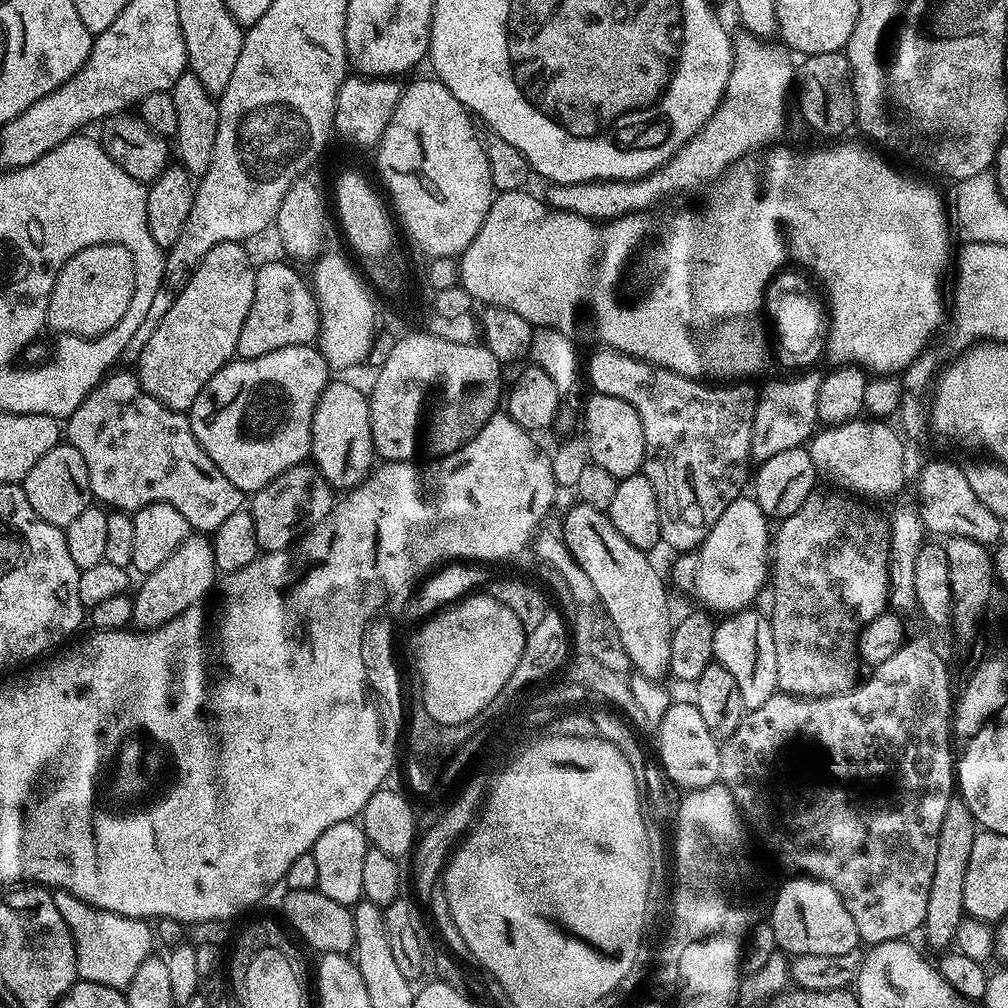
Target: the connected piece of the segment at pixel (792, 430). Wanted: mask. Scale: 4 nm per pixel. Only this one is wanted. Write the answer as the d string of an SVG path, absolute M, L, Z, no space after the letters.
M816 370L788 374L785 380L772 380L759 389L756 398L754 433L751 435L751 454L755 461L763 462L781 453L807 443L818 426L818 390L822 379Z

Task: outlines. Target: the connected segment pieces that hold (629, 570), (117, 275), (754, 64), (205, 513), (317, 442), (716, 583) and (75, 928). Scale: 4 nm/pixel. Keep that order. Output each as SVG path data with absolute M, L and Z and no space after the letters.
M579 502L573 505L564 516L564 544L574 561L594 582L599 607L622 640L631 667L652 679L663 677L670 662L674 615L668 605L668 592L664 589L659 570L648 561L649 553L638 550L638 546L630 546L630 542L614 530L614 522L610 522L607 512L599 512L594 510L594 506Z
M101 241L74 253L56 275L45 323L58 334L98 337L125 314L134 288L133 256L121 244Z
M747 34L735 37L732 74L718 110L708 119L706 126L702 126L702 130L698 130L698 134L683 144L661 168L638 180L551 185L546 195L548 207L597 222L644 214L655 209L652 207L662 203L667 196L680 196L695 188L707 189L734 162L775 145L788 124L788 91L794 88L794 64L792 68L793 57L787 51L784 53L770 44Z
M113 370L101 380L98 386L94 386L94 390L90 390L90 394L86 394L86 398L82 398L78 410L74 410L74 414L67 417L66 440L67 443L74 446L74 450L78 450L78 454L82 454L82 458L86 462L86 474L90 474L90 490L93 497L109 509L131 514L137 512L142 506L167 502L170 506L174 506L174 510L178 510L178 514L182 514L182 518L186 518L189 529L200 534L211 534L216 531L218 526L222 526L225 518L230 518L230 514L234 514L239 508L245 507L245 493L240 492L238 486L234 486L234 482L230 482L230 478L226 478L226 474L222 474L222 470L218 470L218 466L214 466L214 462L210 462L210 454L206 454L206 450L202 450L198 438L194 438L187 415L166 407L162 402L158 402L158 398L154 398L146 392L140 384L140 380L136 377L135 371L119 372L119 370Z
M336 379L324 387L314 412L310 456L326 482L336 490L354 489L373 475L378 457L370 430L370 406L365 389L363 392L356 384Z
M755 498L730 502L722 518L714 522L710 534L693 551L681 555L676 564L676 584L697 600L709 613L735 614L753 607L756 595L765 591L770 580L769 517L764 515Z
M56 890L52 892L52 897L54 906L58 906L58 914L62 914L62 922L66 922L76 947L77 977L102 986L127 989L134 974L138 974L138 968L154 952L154 932L149 921L95 908L69 892Z

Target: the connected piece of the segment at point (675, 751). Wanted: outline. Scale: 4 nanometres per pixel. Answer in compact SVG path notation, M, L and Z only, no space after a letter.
M672 702L655 732L656 744L660 747L658 763L664 769L664 775L669 776L681 790L710 786L720 780L720 744L714 734L710 734L695 703Z

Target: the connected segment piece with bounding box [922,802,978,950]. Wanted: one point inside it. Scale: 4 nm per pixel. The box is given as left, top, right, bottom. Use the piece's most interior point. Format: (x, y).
(945, 912)

